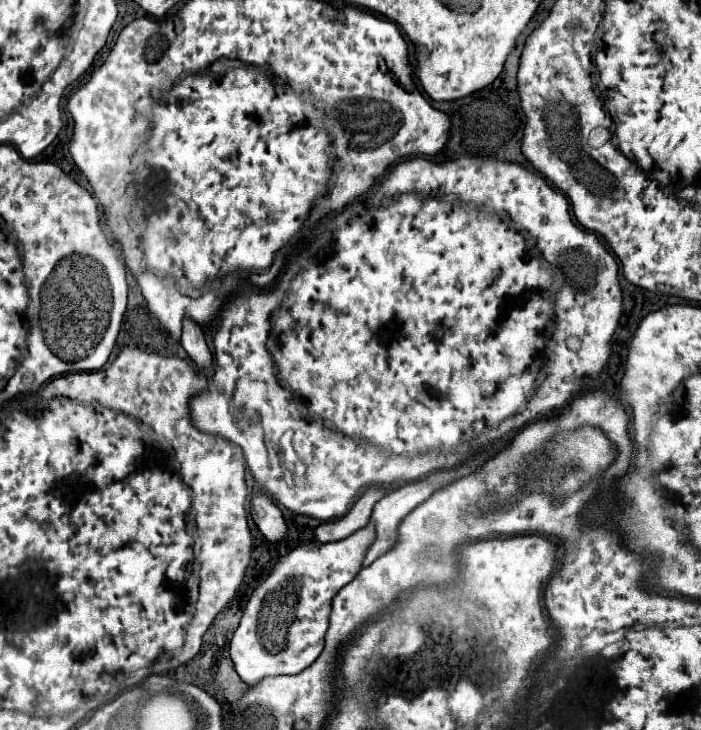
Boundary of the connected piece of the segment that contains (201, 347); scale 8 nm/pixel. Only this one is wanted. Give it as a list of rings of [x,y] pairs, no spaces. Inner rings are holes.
[[[185,319],[183,323],[183,335],[181,335],[181,345],[183,349],[187,351],[187,355],[191,357],[191,361],[199,367],[199,369],[207,369],[213,361],[211,357],[211,351],[205,343],[205,337],[203,337],[203,331],[201,327],[191,321],[191,319]]]

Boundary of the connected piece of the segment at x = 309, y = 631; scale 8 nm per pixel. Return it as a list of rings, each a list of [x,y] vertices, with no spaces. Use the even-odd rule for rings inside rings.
[[[369,523],[367,527],[355,531],[353,535],[341,541],[301,543],[293,547],[287,555],[277,559],[273,571],[251,593],[241,623],[231,639],[231,659],[235,663],[235,671],[247,685],[253,687],[267,675],[295,675],[307,669],[319,657],[325,643],[325,631],[329,627],[331,599],[343,585],[347,585],[361,571],[367,547],[371,547],[373,541],[375,541],[375,527],[373,523]]]

